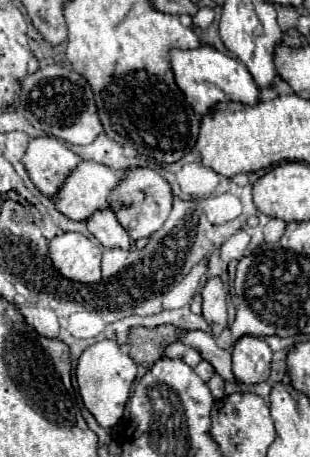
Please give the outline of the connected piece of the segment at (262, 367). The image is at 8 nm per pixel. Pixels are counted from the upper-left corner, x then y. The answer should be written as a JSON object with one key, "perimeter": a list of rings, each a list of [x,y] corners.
{"perimeter":[[[243,335],[233,349],[233,375],[237,381],[253,385],[269,379],[271,349],[263,337]]]}

